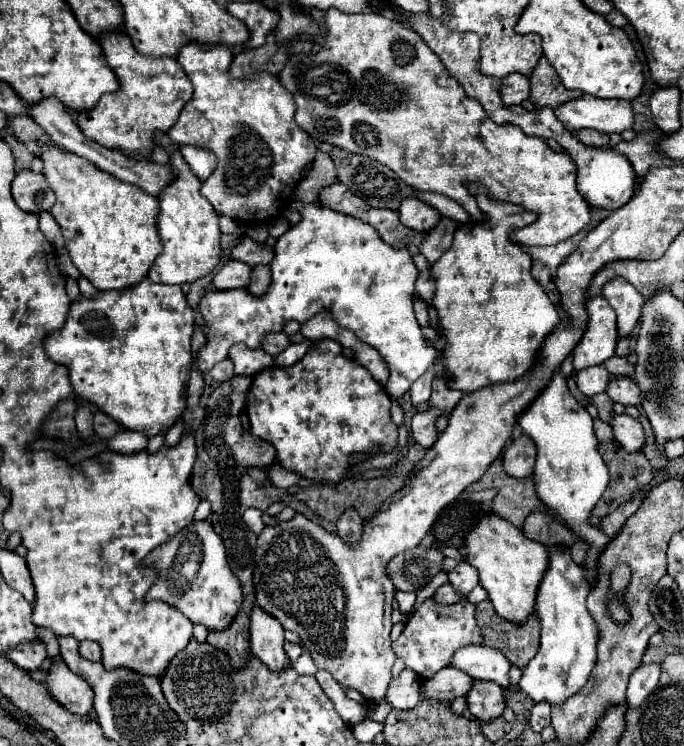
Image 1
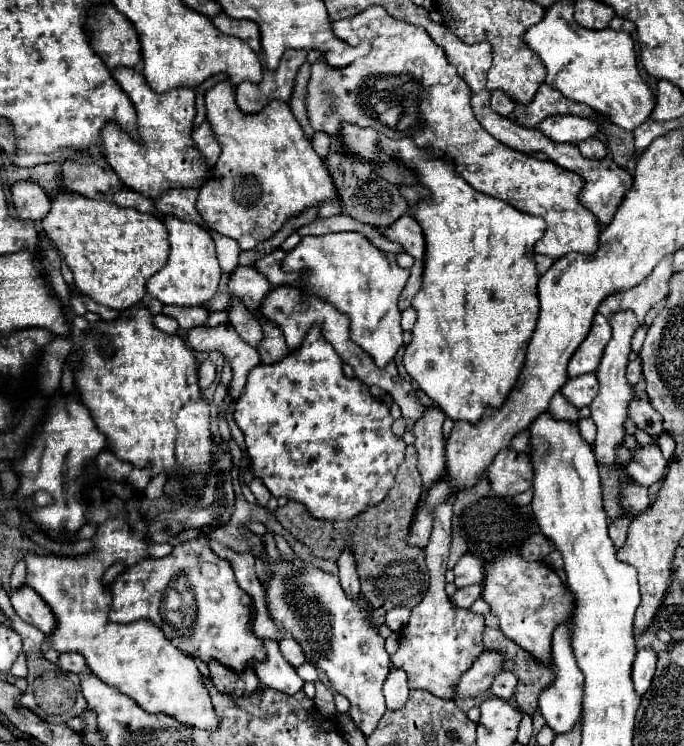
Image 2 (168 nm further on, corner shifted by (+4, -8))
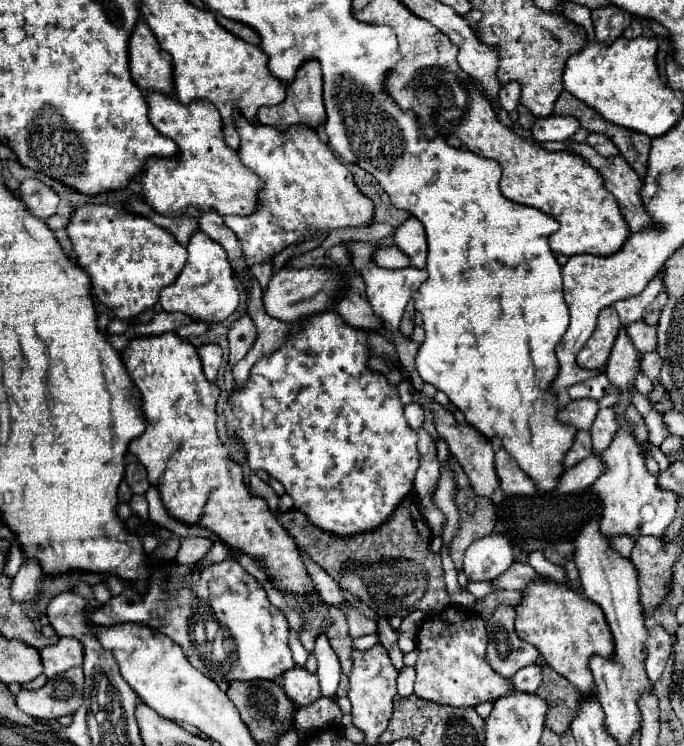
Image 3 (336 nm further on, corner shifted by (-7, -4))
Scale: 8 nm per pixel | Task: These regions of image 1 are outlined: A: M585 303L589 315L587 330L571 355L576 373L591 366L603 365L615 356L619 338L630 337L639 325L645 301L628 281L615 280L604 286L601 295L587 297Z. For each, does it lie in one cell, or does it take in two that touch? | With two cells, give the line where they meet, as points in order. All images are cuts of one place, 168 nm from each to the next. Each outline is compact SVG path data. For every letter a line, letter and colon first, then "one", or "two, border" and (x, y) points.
A: two, border (601, 294), (616, 316), (616, 337), (618, 339)

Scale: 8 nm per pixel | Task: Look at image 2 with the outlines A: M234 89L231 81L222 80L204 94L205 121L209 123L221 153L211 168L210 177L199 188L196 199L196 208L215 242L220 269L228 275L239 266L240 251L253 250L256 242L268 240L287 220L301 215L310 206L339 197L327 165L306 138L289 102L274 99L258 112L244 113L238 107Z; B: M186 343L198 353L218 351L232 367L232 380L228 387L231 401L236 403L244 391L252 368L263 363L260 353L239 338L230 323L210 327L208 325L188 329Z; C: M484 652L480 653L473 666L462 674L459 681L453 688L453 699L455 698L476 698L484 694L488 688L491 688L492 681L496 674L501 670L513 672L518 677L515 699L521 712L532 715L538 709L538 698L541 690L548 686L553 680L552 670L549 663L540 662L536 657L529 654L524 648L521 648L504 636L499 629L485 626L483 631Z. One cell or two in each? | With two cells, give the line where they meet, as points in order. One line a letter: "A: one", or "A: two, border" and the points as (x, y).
A: two, border (209, 230), (215, 230), (223, 235), (228, 235), (238, 244), (241, 250)
B: one
C: two, border (484, 649), (494, 650), (502, 658), (500, 665), (502, 669)

